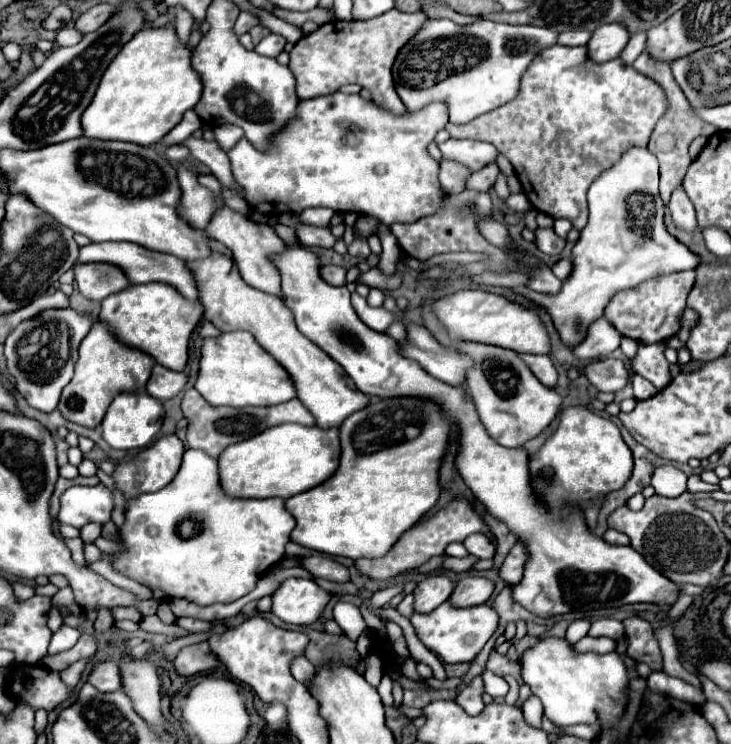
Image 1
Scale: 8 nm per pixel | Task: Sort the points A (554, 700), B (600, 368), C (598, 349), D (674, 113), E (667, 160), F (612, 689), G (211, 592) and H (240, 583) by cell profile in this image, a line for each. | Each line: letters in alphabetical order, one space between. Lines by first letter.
A F
B
C
D E
G H

